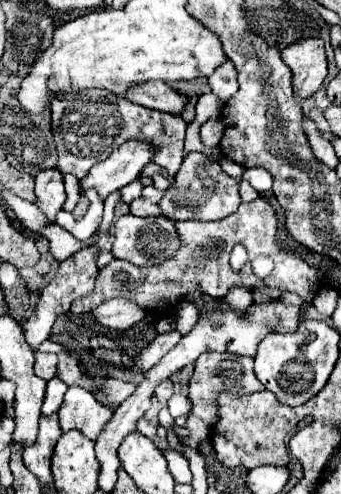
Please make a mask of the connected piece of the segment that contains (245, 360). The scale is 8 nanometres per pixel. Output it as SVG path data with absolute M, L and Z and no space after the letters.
M203 353L195 361L193 377L189 379L189 399L193 403L191 413L201 417L209 427L213 421L217 421L217 403L215 397L221 391L233 391L233 393L253 393L263 391L263 383L253 373L253 359L251 357L237 357L233 353Z

